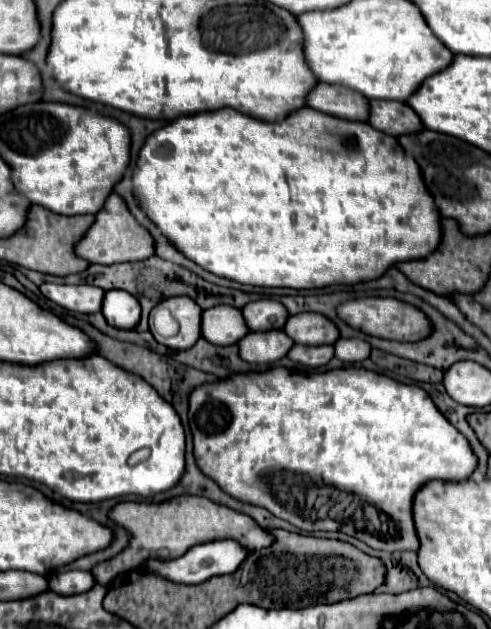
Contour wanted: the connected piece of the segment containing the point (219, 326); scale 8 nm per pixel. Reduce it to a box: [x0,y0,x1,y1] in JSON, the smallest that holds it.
[202,305,248,345]

